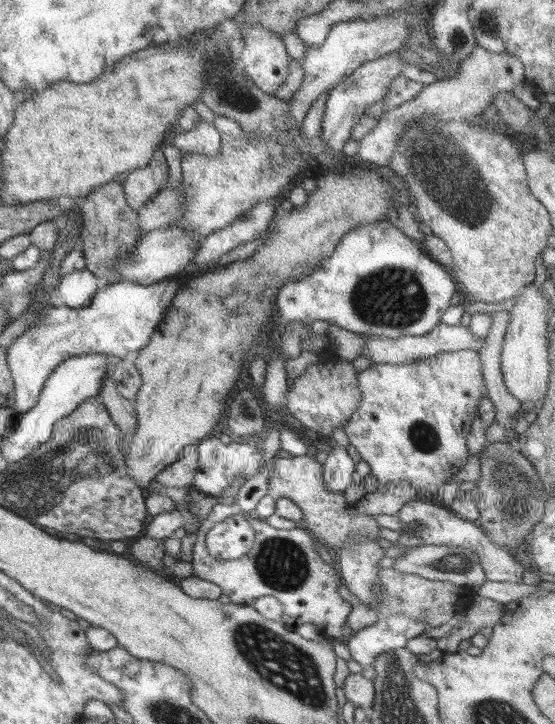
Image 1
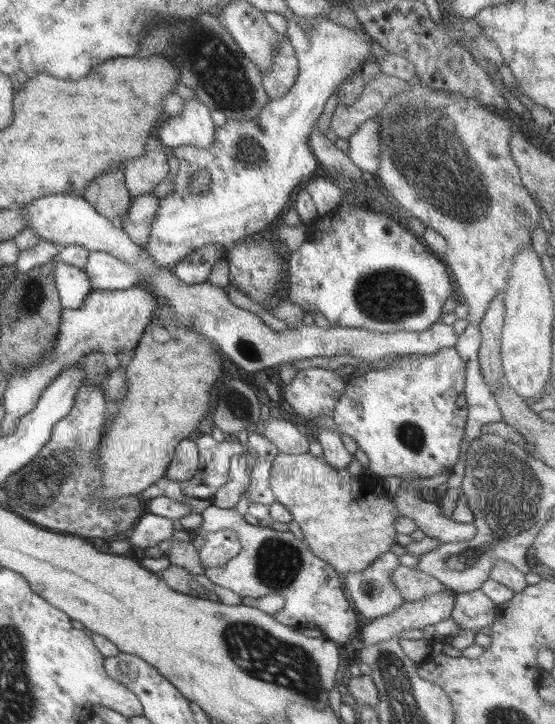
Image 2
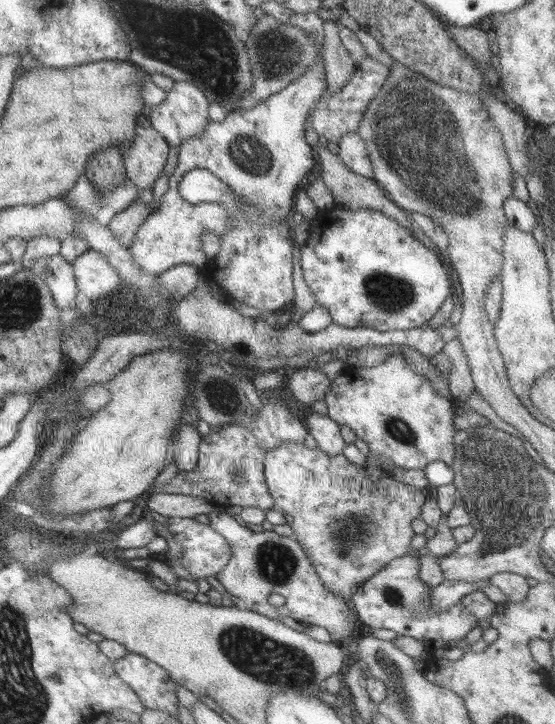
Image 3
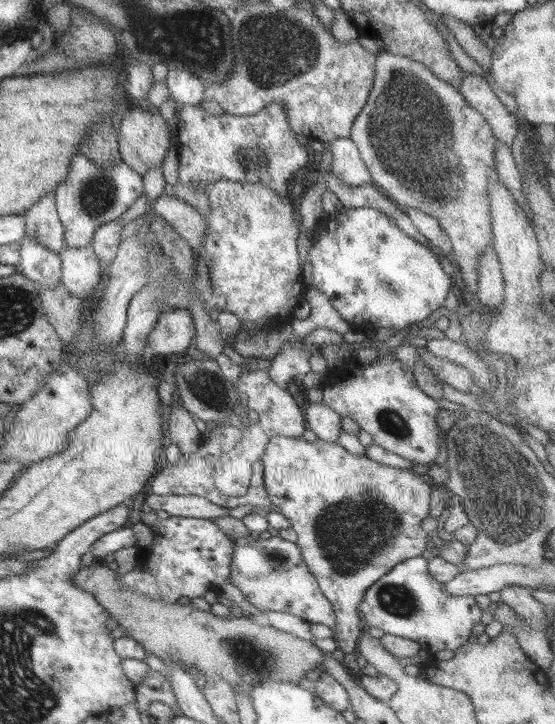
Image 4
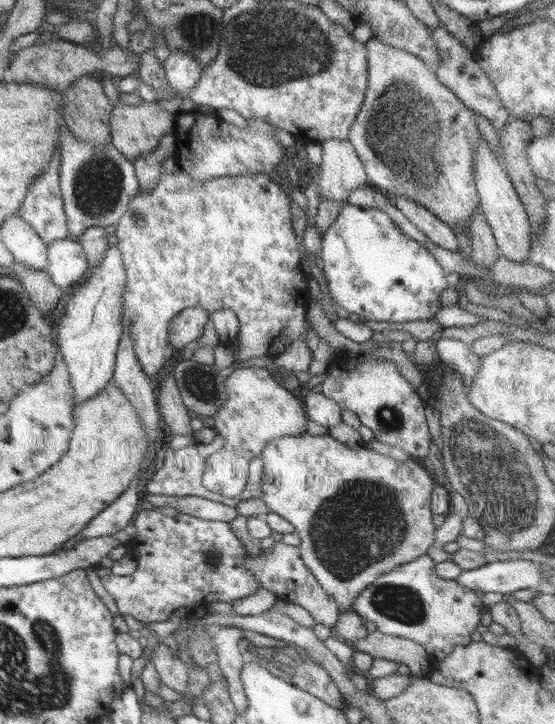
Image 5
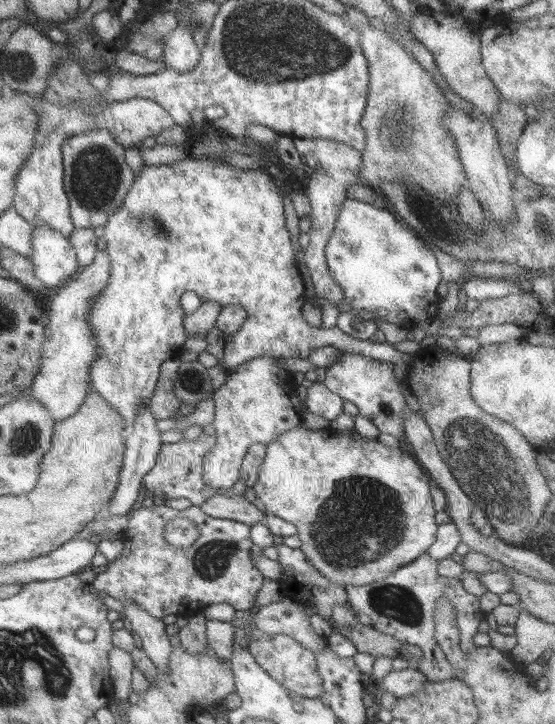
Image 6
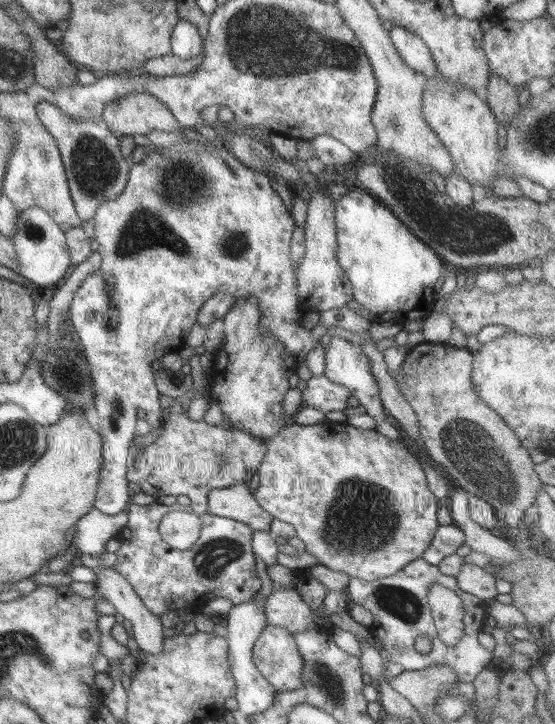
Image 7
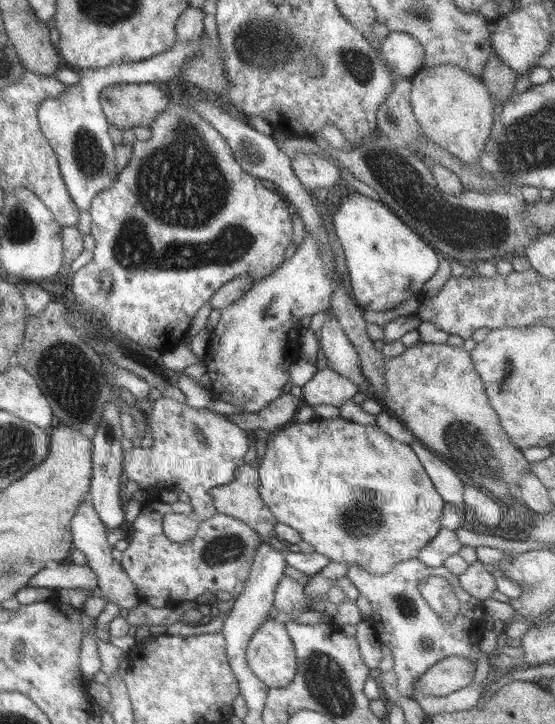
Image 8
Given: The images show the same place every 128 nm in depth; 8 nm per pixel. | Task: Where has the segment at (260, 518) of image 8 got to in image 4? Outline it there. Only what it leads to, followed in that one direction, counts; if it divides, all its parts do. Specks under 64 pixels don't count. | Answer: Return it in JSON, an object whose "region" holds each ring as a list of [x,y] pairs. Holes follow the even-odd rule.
{"region":[[[150,494],[145,499],[152,511],[164,510],[170,516],[182,518],[220,518],[229,515],[229,508],[218,506],[198,495],[168,495]]]}

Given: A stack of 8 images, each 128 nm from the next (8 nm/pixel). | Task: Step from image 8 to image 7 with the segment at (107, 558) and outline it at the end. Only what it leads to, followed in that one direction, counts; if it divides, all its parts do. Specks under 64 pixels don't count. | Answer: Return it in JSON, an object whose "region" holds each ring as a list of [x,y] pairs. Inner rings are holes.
{"region":[[[94,507],[88,514],[81,516],[76,525],[76,535],[72,545],[79,548],[82,554],[90,554],[90,556],[98,557],[106,550],[106,543],[111,538],[118,536],[120,529],[124,528],[128,522],[128,514],[126,511],[120,514],[107,515],[101,510]],[[100,565],[97,572],[96,588],[98,594],[103,594],[107,601],[116,608],[117,616],[120,619],[125,619],[130,622],[132,626],[132,636],[136,640],[136,644],[142,650],[142,652],[149,652],[150,654],[156,654],[163,648],[163,640],[165,639],[164,625],[160,620],[158,614],[150,612],[143,603],[143,600],[135,593],[133,586],[123,577],[119,572],[113,570],[113,567],[104,567]]]}

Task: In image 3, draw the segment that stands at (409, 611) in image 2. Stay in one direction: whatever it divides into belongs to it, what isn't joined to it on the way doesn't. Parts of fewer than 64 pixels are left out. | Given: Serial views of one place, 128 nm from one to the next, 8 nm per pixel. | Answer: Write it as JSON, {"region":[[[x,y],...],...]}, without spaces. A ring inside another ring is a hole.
{"region":[[[445,580],[436,587],[431,587],[429,604],[433,610],[442,612],[448,610],[454,604],[470,591],[482,590],[489,580],[481,580],[480,582],[464,582],[460,580]]]}

